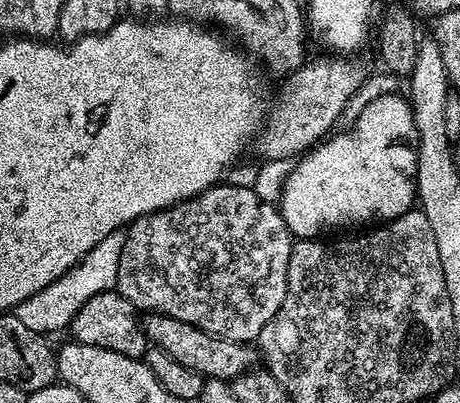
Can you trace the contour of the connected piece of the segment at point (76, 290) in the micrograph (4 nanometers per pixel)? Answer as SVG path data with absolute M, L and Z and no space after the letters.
M126 230L109 233L109 237L93 245L93 249L89 249L89 253L85 253L83 260L73 265L73 269L57 277L57 281L45 285L41 293L33 293L33 297L21 301L17 309L20 321L44 337L50 336L50 331L59 331L62 327L63 330L70 328L73 317L77 317L81 307L91 297L97 297L97 293L116 290L117 269L121 265L121 249L125 249L126 236Z

